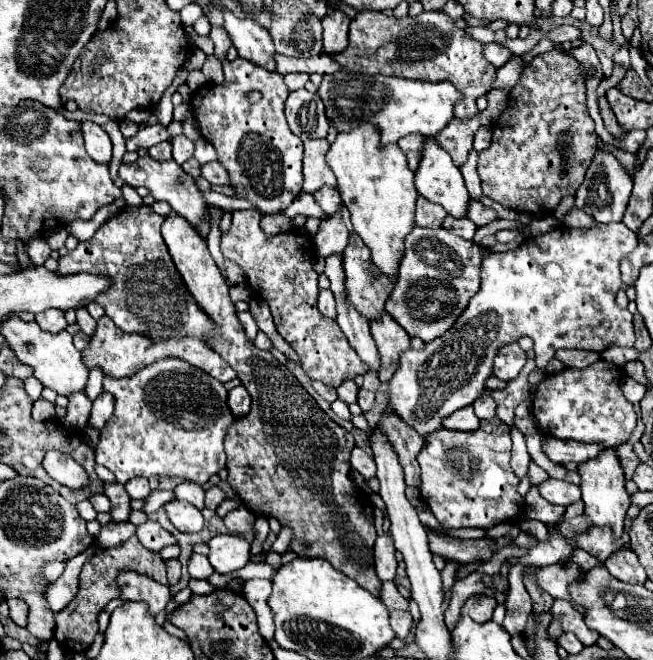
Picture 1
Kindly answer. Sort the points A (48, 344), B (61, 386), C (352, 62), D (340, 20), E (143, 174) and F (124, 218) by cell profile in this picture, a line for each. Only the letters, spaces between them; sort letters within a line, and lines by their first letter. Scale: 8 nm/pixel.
A B
C
D
E
F

